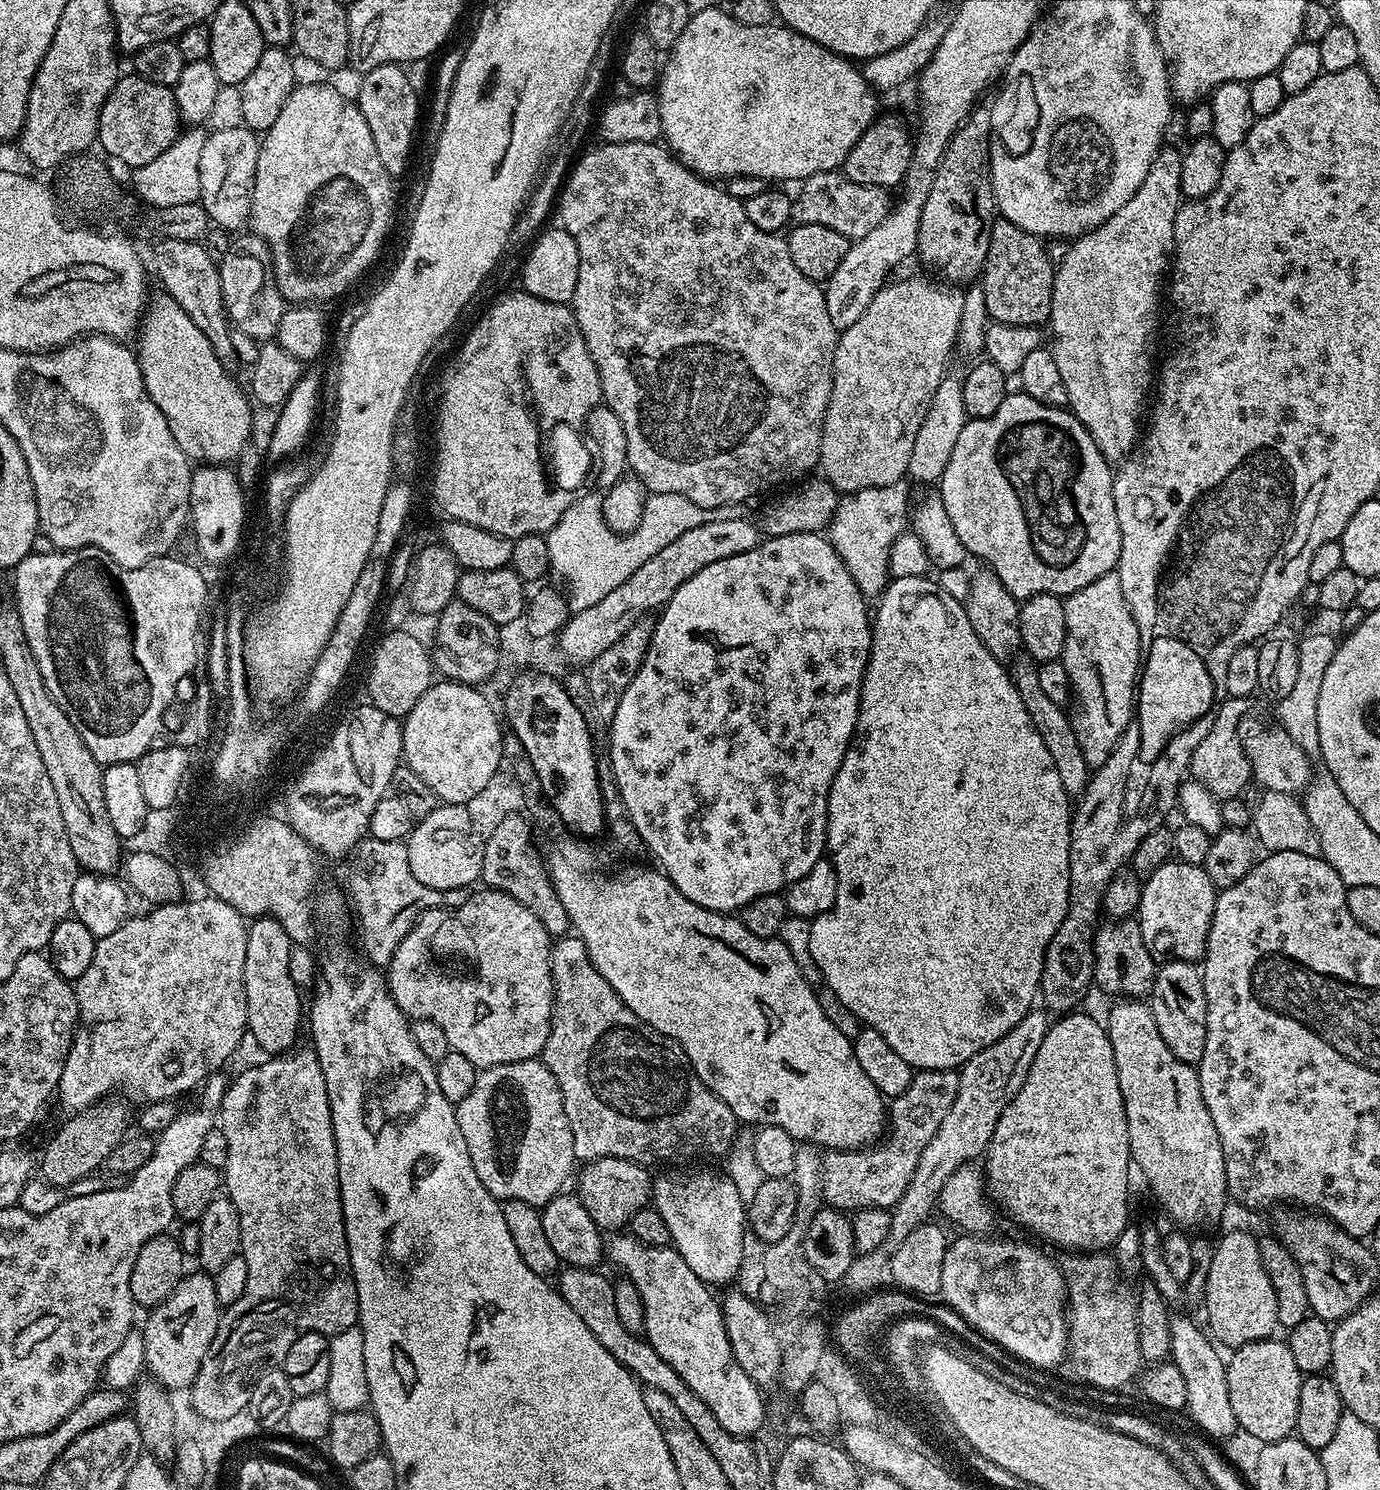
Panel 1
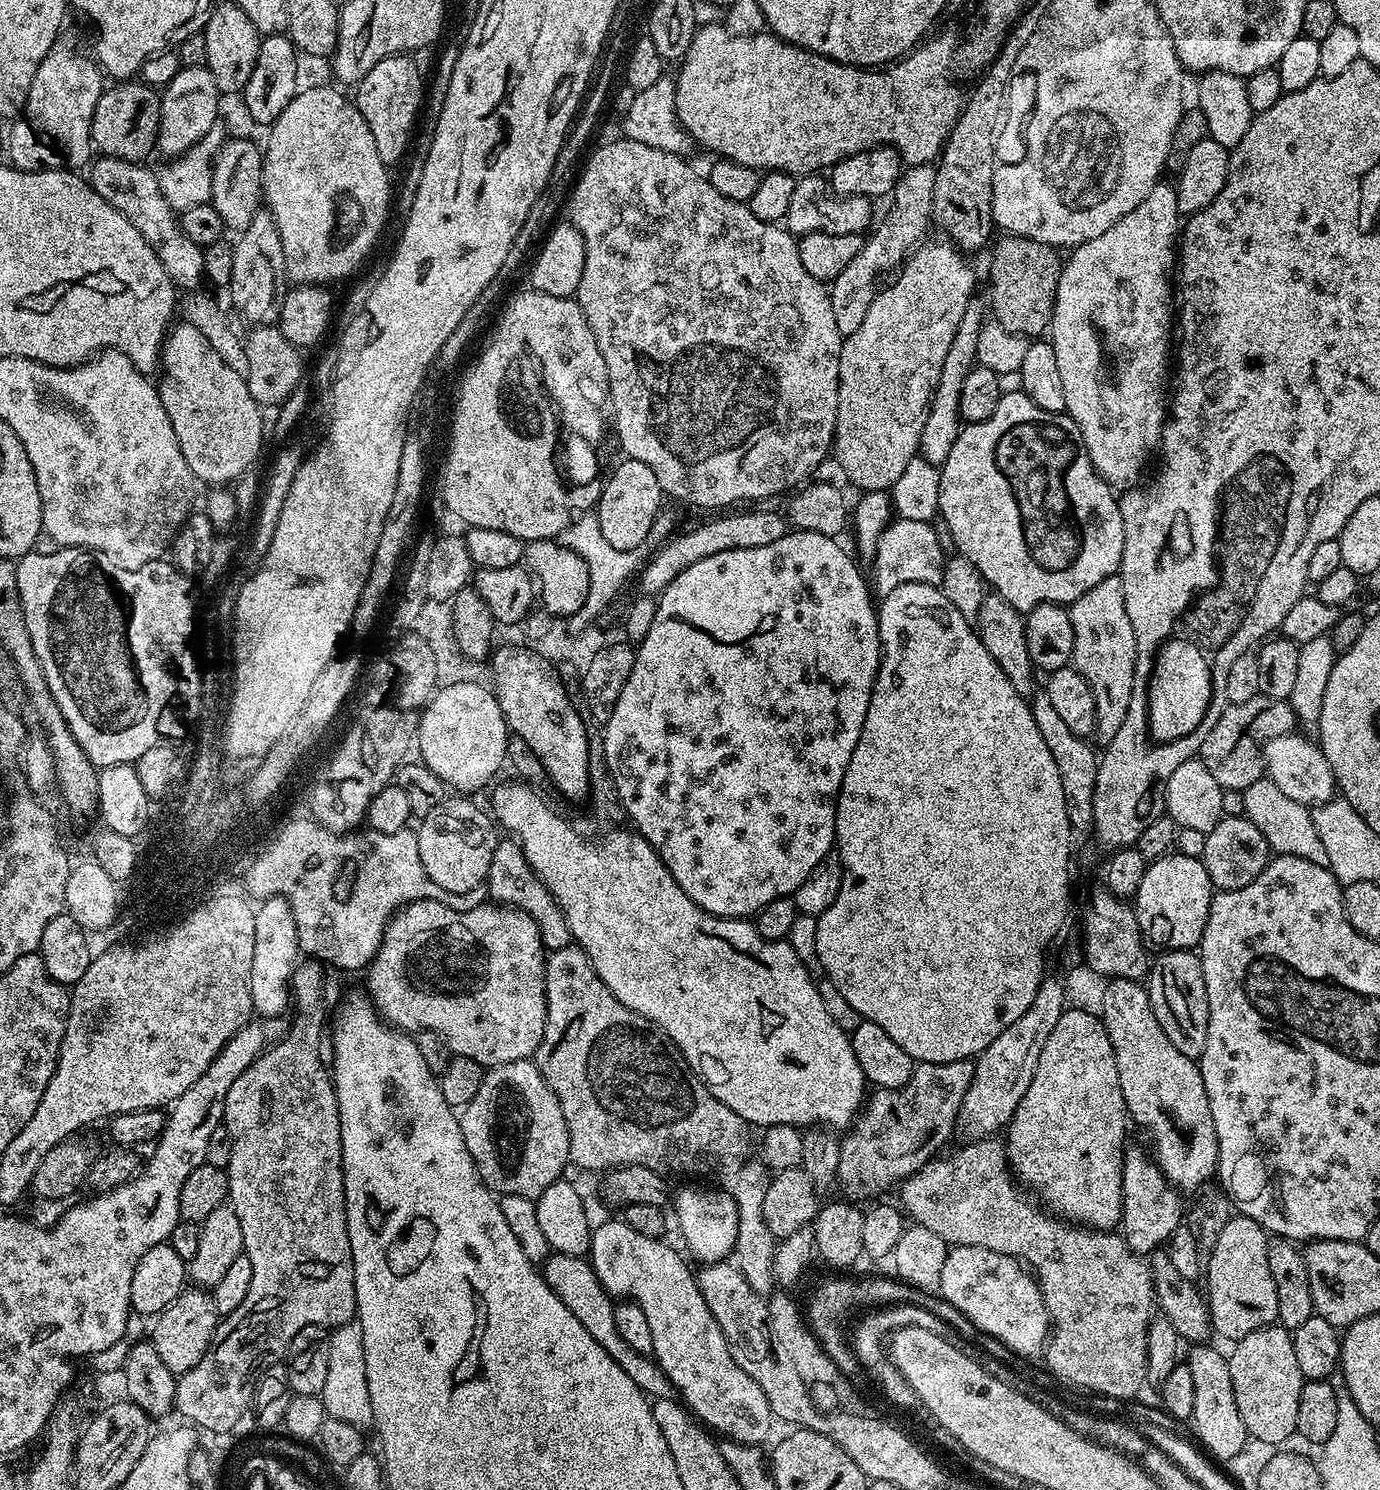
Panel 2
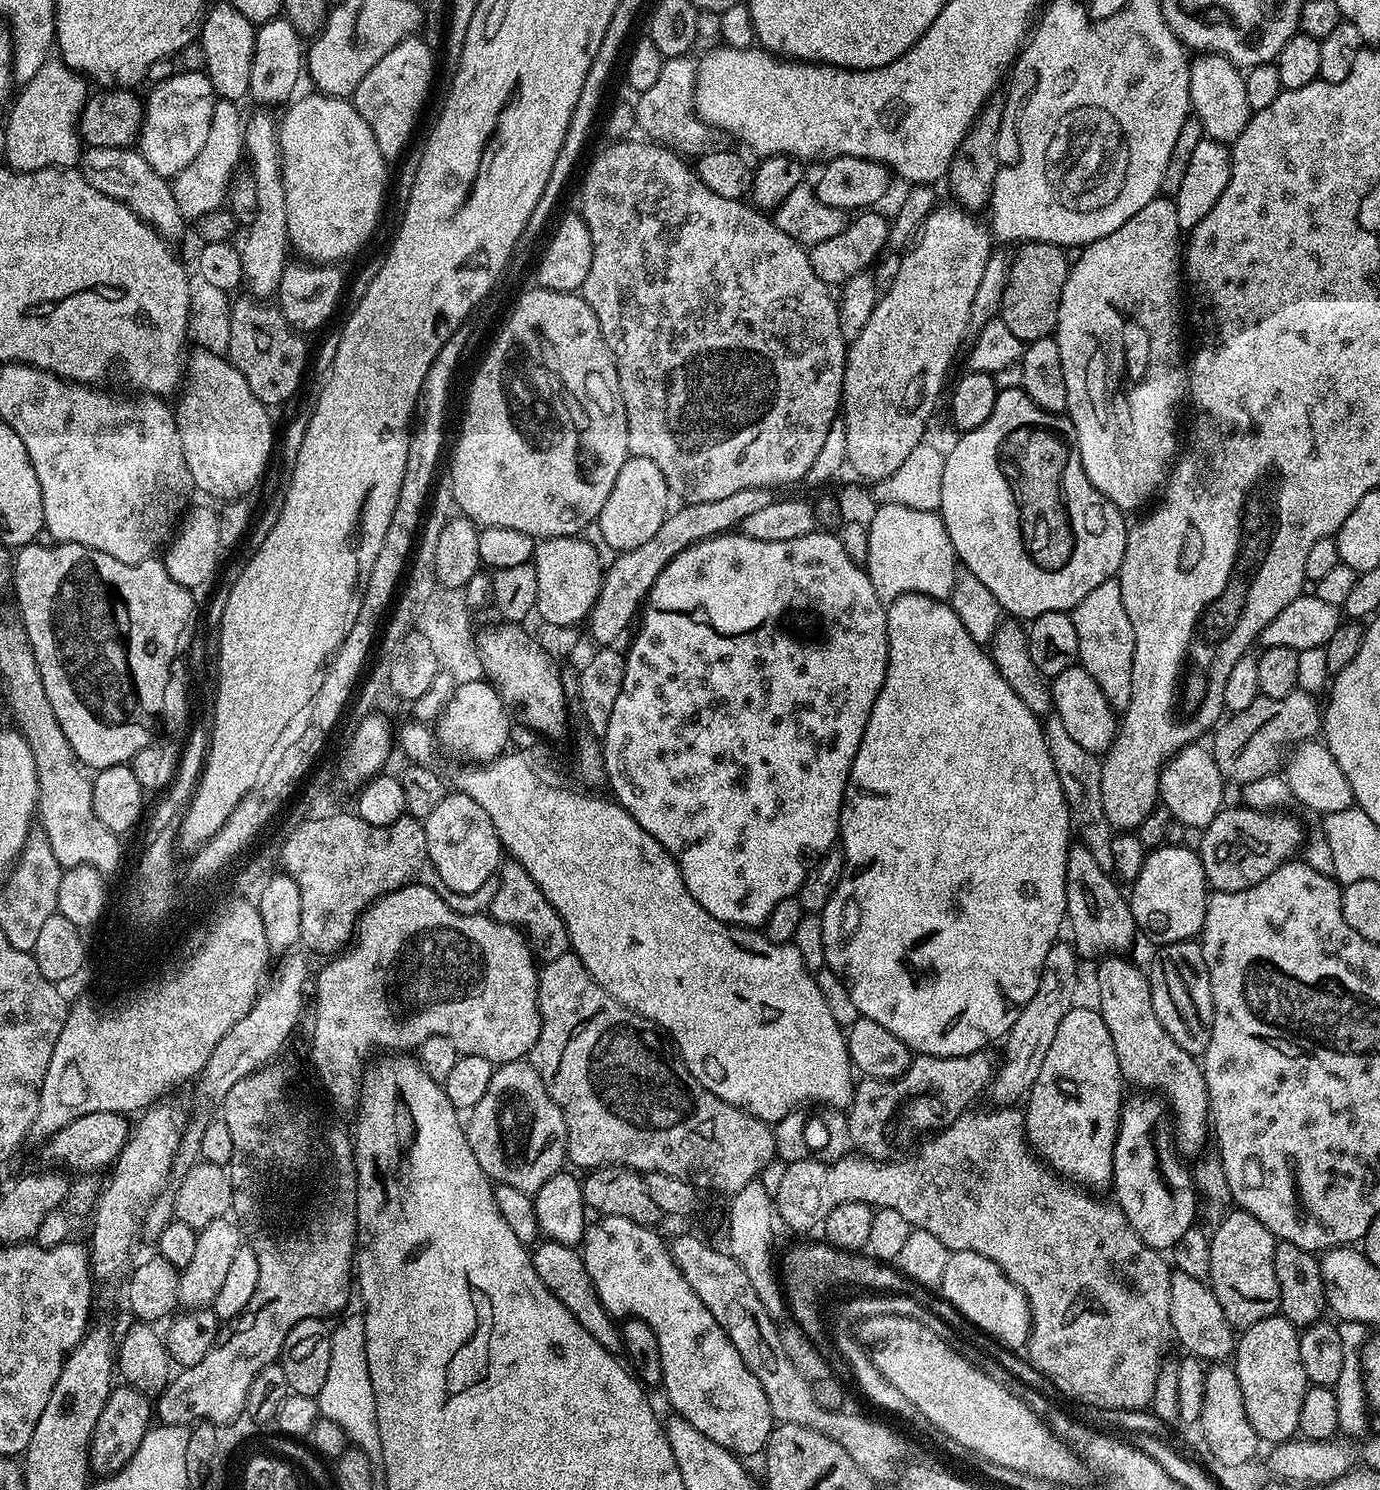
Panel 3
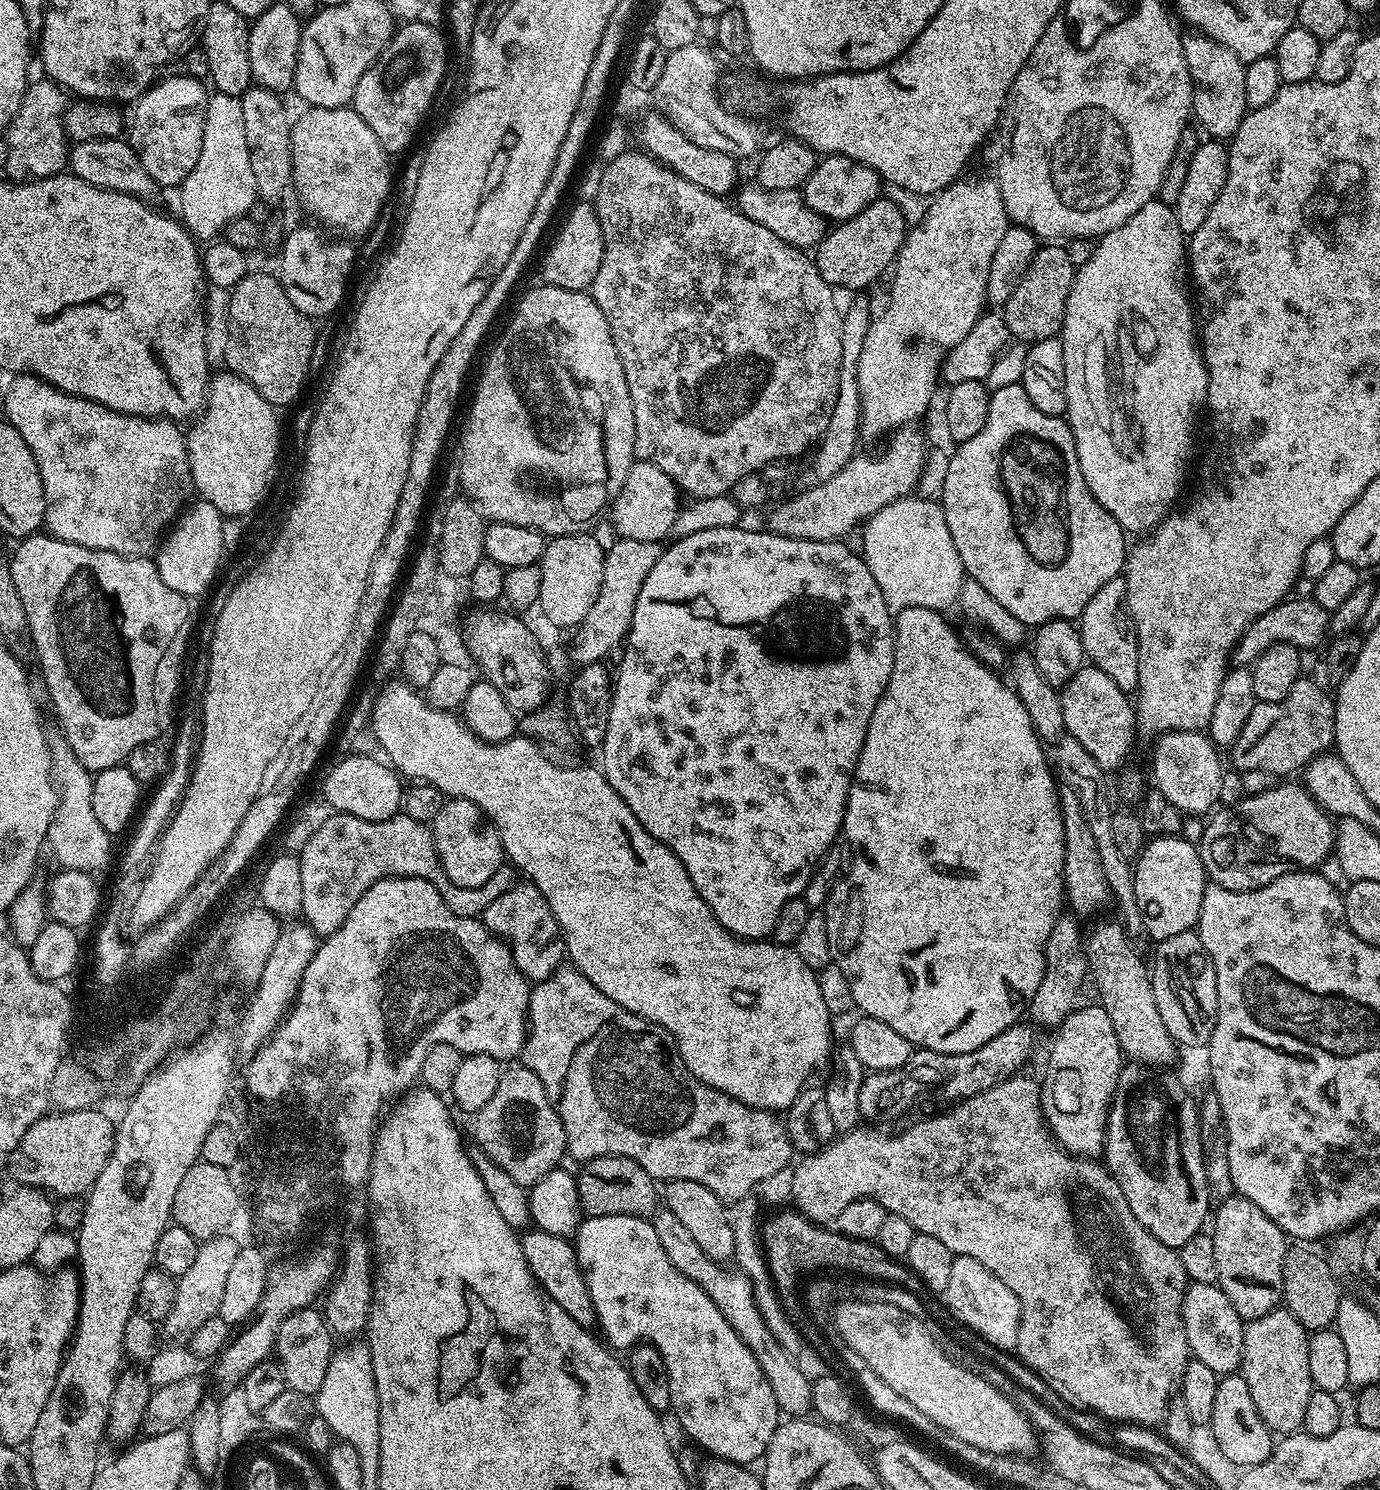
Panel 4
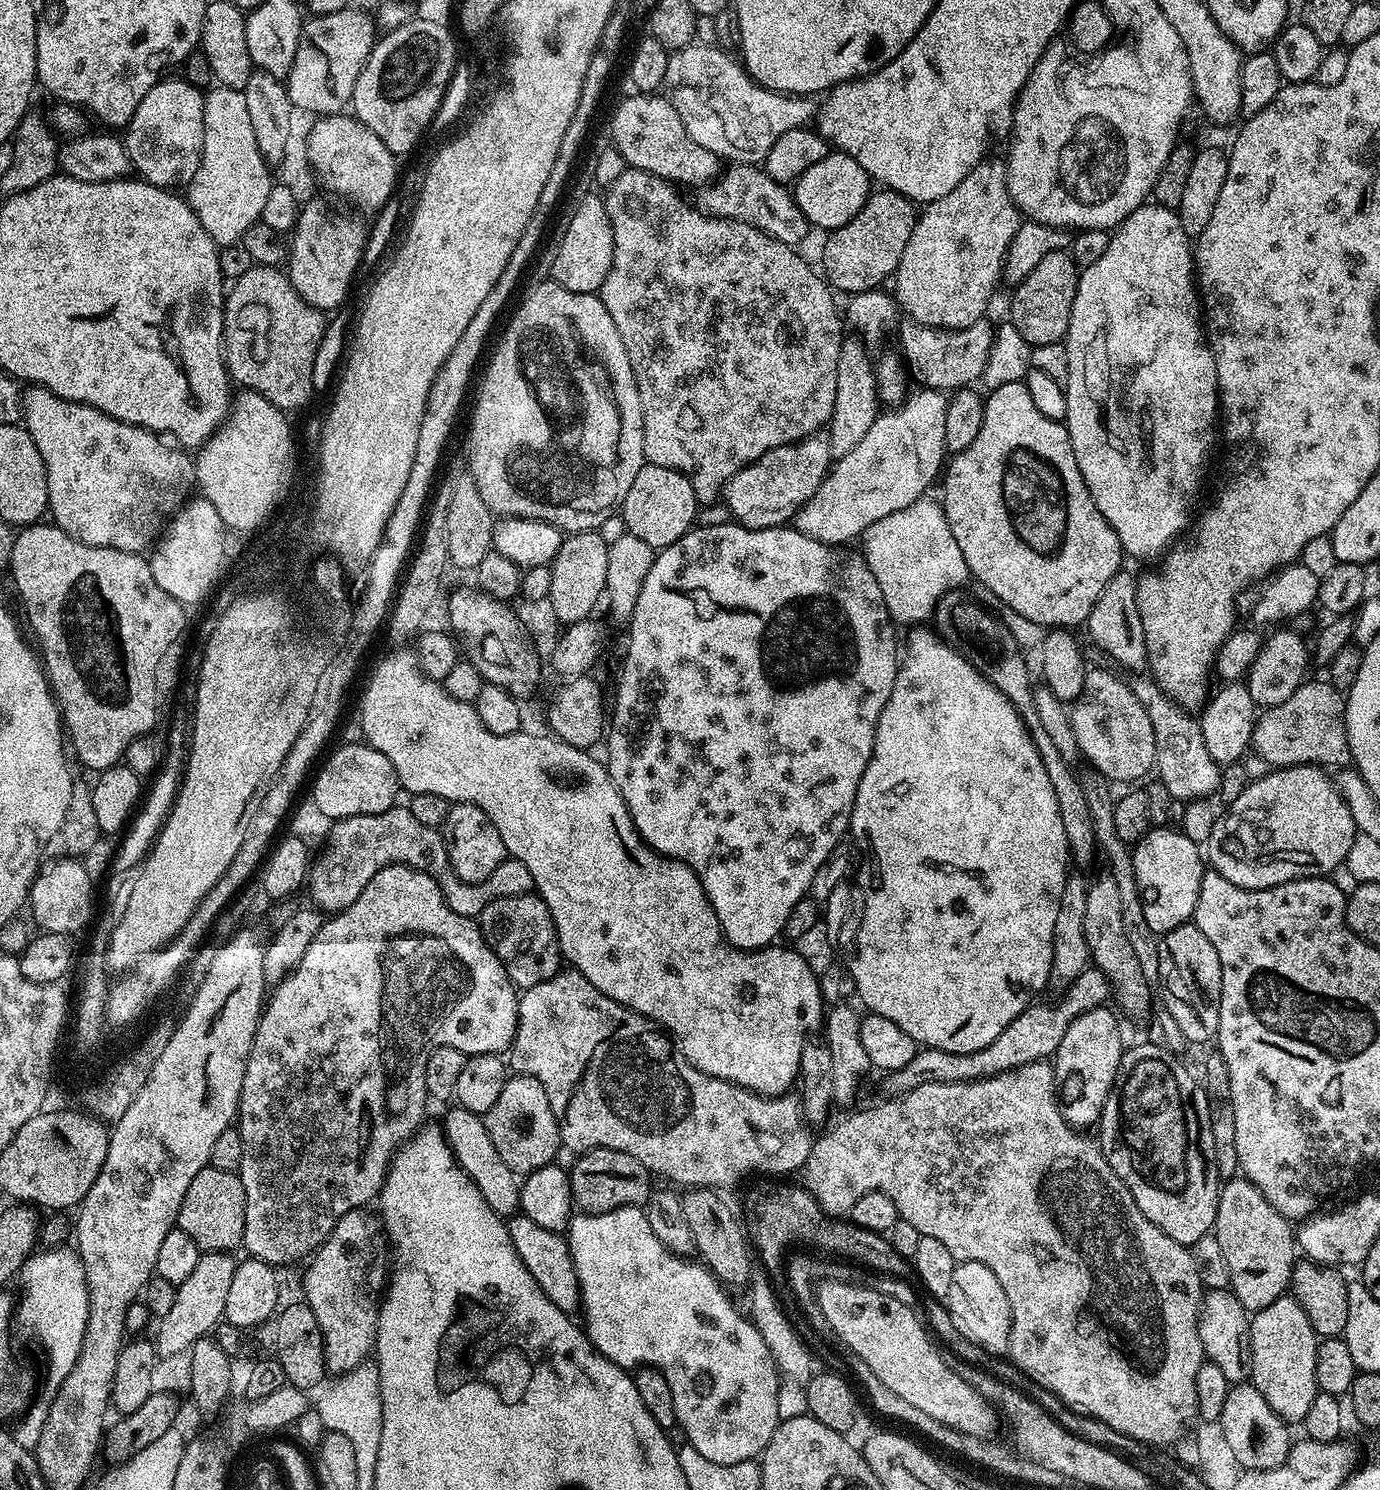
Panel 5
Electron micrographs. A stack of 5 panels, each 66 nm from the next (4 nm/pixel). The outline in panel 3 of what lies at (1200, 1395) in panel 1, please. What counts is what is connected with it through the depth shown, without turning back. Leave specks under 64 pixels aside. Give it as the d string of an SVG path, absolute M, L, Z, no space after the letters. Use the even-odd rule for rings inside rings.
M1216 1362L1207 1369L1206 1402L1202 1406L1198 1428L1202 1433L1202 1440L1204 1438L1208 1443L1209 1450L1216 1458L1217 1465L1239 1468L1240 1465L1257 1459L1256 1451L1262 1447L1262 1441L1246 1414L1246 1406L1242 1400L1242 1386L1238 1386L1238 1374L1235 1367L1224 1362Z

